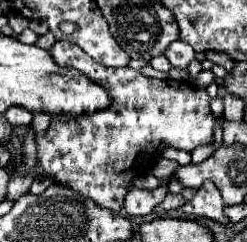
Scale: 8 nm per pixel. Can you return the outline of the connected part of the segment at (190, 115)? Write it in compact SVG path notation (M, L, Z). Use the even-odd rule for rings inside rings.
M56 41L50 55L62 67L74 67L100 83L110 95L112 105L106 111L96 111L82 119L52 119L46 135L36 137L38 163L56 175L58 183L66 183L82 195L90 195L98 205L120 211L128 183L136 177L138 161L148 163L148 157L162 145L194 151L200 145L210 145L214 139L214 127L224 125L224 117L216 117L210 111L210 97L202 97L202 89L196 89L188 81L152 79L130 67L106 67L94 63L76 43Z

